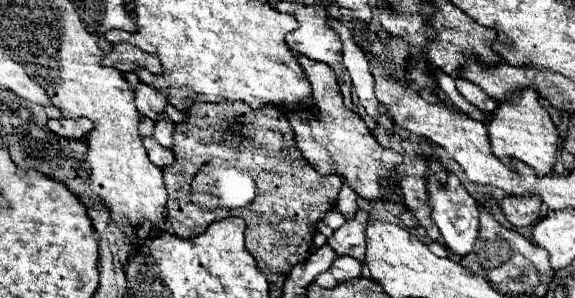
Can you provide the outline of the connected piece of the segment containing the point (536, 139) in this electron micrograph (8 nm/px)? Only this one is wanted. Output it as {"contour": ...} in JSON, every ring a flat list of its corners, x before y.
{"contour":[[532,88,518,90,512,100,500,102,498,110,488,120,488,134,494,156,498,156,504,164,518,160,528,164,538,176,546,176,554,170,556,150,558,150,558,130,550,118,550,114,540,106,538,94]]}

